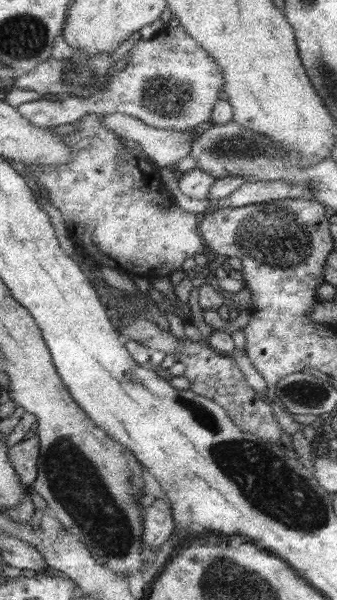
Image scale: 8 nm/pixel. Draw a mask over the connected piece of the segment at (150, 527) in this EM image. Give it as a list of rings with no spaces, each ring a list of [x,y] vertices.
[[[153,499],[149,507],[143,510],[144,555],[148,556],[152,548],[159,548],[173,532],[171,509],[161,499]]]

